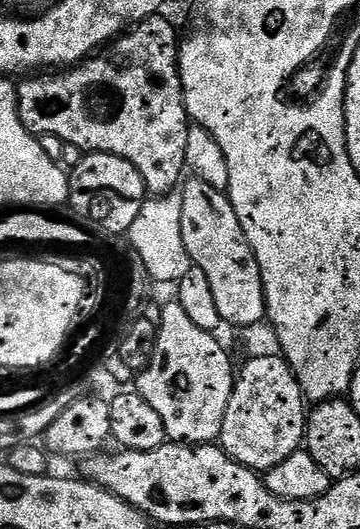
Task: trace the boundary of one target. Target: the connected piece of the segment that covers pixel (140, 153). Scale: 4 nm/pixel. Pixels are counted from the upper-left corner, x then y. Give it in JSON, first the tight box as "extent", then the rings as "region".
{"extent":[16,16,192,197],"region":[[[162,16],[148,17],[125,30],[113,42],[114,50],[107,57],[91,55],[69,71],[34,75],[19,80],[16,85],[20,123],[24,123],[29,133],[37,138],[56,135],[56,139],[60,139],[63,145],[75,144],[86,153],[107,153],[128,159],[128,163],[140,171],[147,194],[154,197],[163,197],[179,188],[183,180],[182,173],[186,169],[188,131],[192,124],[186,114],[178,70],[180,33],[174,30],[174,25],[168,18]]]}

